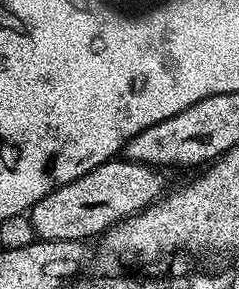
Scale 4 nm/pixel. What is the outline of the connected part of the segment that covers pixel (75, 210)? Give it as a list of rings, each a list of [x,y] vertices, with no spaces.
[[[113,160],[103,162],[98,168],[86,172],[86,176],[78,176],[70,184],[62,184],[58,189],[52,190],[38,204],[34,204],[30,211],[32,227],[37,239],[45,242],[84,242],[95,236],[103,235],[104,231],[118,224],[124,218],[134,216],[142,212],[147,206],[153,206],[165,197],[166,185],[159,169],[147,166],[141,162],[130,162],[127,160]]]

